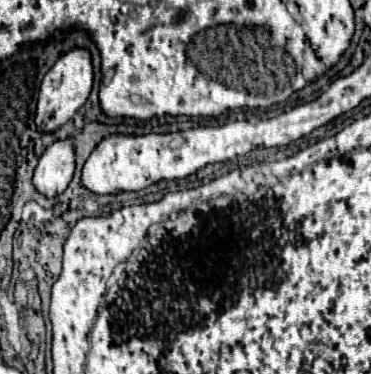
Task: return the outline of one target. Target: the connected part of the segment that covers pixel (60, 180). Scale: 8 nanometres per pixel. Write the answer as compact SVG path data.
M55 141L47 151L41 155L39 165L33 173L33 185L35 189L45 197L57 197L61 195L75 171L75 151L73 143L67 141Z

